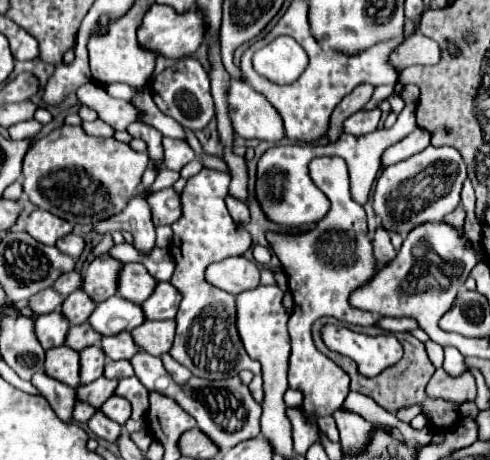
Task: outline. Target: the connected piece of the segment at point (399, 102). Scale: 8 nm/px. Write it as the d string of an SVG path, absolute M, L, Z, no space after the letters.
M397 81L397 85L395 85L395 91L391 93L391 97L387 99L389 101L389 105L391 105L391 109L395 111L395 113L401 113L403 111L403 105L405 105L405 101L403 101L403 97L401 97L401 91L403 91L403 83L401 81Z

